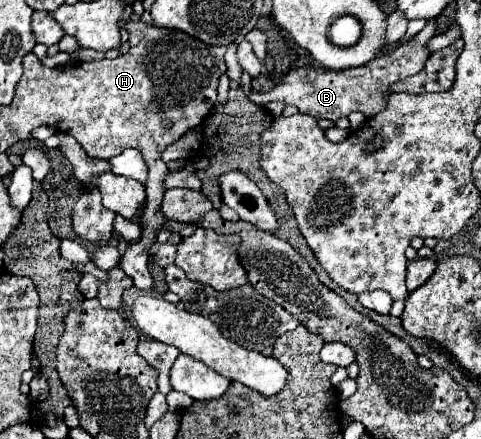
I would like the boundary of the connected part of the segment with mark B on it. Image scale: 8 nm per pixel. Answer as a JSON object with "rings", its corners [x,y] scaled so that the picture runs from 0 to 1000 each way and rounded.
{"rings":[[[894,41],[886,50],[886,59],[844,100],[811,109],[807,118],[794,118],[790,128],[782,128],[782,137],[769,137],[765,146],[748,150],[748,155],[723,155],[715,164],[665,164],[665,155],[657,150],[640,150],[640,155],[615,155],[603,159],[582,191],[574,191],[561,210],[524,210],[520,228],[524,232],[586,232],[586,237],[611,237],[628,260],[640,260],[657,273],[665,269],[682,269],[690,278],[699,278],[703,269],[719,269],[728,255],[744,251],[753,255],[761,269],[782,264],[790,251],[798,251],[802,241],[802,205],[811,191],[857,173],[865,164],[873,164],[881,155],[886,132],[894,128],[881,109],[881,100],[906,77],[906,50],[902,41]]]}

